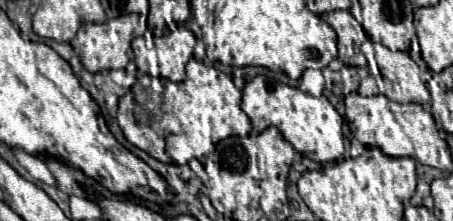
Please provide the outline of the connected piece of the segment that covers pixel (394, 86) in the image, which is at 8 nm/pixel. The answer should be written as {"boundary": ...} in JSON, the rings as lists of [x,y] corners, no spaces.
{"boundary":[[[375,43],[375,57],[385,81],[385,97],[397,103],[425,103],[429,91],[419,77],[417,63],[403,51],[391,51]]]}

